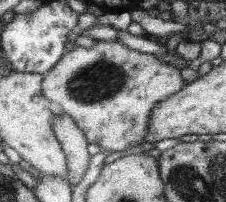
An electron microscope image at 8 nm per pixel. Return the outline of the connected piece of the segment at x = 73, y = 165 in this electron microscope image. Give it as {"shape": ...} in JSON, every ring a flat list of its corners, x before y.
{"shape":[[66,114,54,116,51,126,67,155,67,182,76,185,82,180,90,164,87,139,74,120]]}

